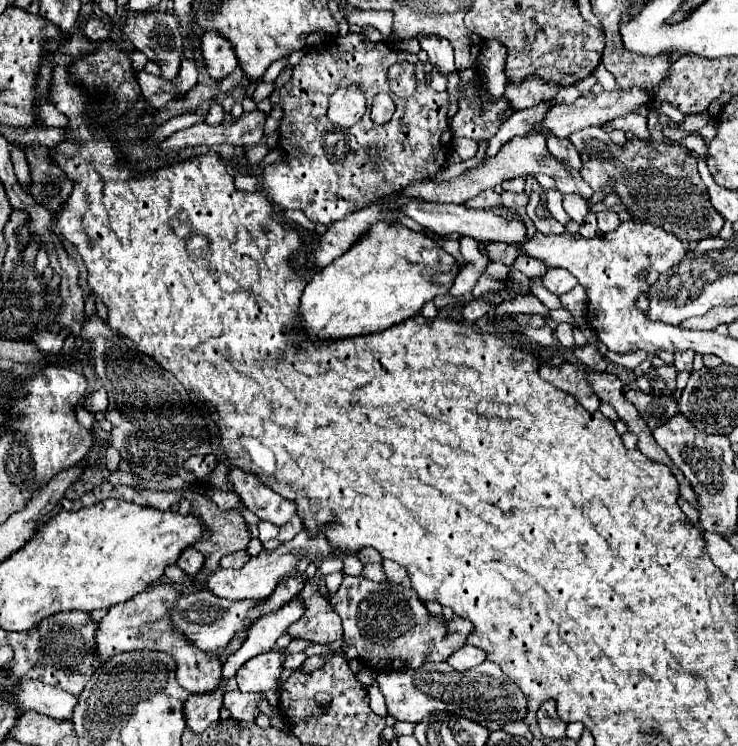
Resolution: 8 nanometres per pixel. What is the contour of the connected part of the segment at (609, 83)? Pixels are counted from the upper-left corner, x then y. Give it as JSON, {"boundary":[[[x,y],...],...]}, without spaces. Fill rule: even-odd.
{"boundary":[[[602,63],[597,66],[593,74],[606,91],[609,91],[610,89],[618,89],[618,84],[614,76],[604,68]]]}

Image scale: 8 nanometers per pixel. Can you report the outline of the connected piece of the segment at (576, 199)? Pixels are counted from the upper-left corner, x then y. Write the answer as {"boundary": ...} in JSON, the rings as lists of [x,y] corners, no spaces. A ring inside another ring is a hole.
{"boundary":[[[566,194],[563,199],[563,207],[566,214],[572,220],[576,220],[578,224],[582,224],[584,216],[588,214],[588,202],[580,194]]]}

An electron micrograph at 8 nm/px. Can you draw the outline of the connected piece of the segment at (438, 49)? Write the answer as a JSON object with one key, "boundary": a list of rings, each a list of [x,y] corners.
{"boundary":[[[430,36],[430,38],[420,38],[420,46],[422,50],[426,50],[430,64],[438,66],[438,70],[448,76],[456,70],[454,66],[454,50],[450,46],[448,40],[438,38],[438,36]]]}

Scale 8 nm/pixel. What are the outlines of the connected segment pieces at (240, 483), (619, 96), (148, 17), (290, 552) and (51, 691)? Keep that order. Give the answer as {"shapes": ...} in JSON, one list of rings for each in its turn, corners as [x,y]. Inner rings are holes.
{"shapes":[[[[228,466],[226,476],[234,492],[260,520],[268,520],[276,526],[284,526],[296,514],[294,502],[280,498],[280,494],[276,494],[274,490],[268,490],[268,486],[264,486],[254,474],[244,472],[236,466]]],[[[612,90],[612,92],[602,92],[598,96],[584,94],[570,104],[552,104],[536,130],[544,136],[552,134],[556,138],[568,138],[568,134],[572,134],[576,130],[582,130],[588,126],[602,126],[608,120],[626,116],[630,112],[638,112],[640,106],[644,106],[644,94],[640,94],[640,90]]],[[[148,12],[148,14],[132,14],[124,28],[122,28],[122,34],[126,38],[126,42],[134,48],[138,48],[140,52],[144,52],[148,56],[148,60],[156,62],[162,70],[162,78],[166,80],[174,80],[180,72],[180,58],[182,58],[182,52],[184,52],[184,42],[182,42],[182,36],[178,32],[178,20],[166,12]]],[[[298,532],[294,540],[284,542],[282,546],[278,546],[276,550],[262,550],[258,556],[250,558],[242,568],[238,570],[216,570],[208,576],[206,582],[206,590],[214,592],[218,598],[228,598],[228,600],[264,600],[272,594],[272,590],[278,586],[278,582],[286,576],[290,576],[294,572],[294,566],[300,558],[310,558],[310,560],[322,560],[326,556],[332,554],[332,548],[328,546],[328,542],[324,542],[324,534],[320,534],[320,538],[308,538],[308,534]]],[[[22,682],[20,686],[12,688],[10,698],[16,702],[20,712],[36,710],[56,720],[70,720],[78,704],[76,696],[58,686],[48,686],[42,682]]]]}

